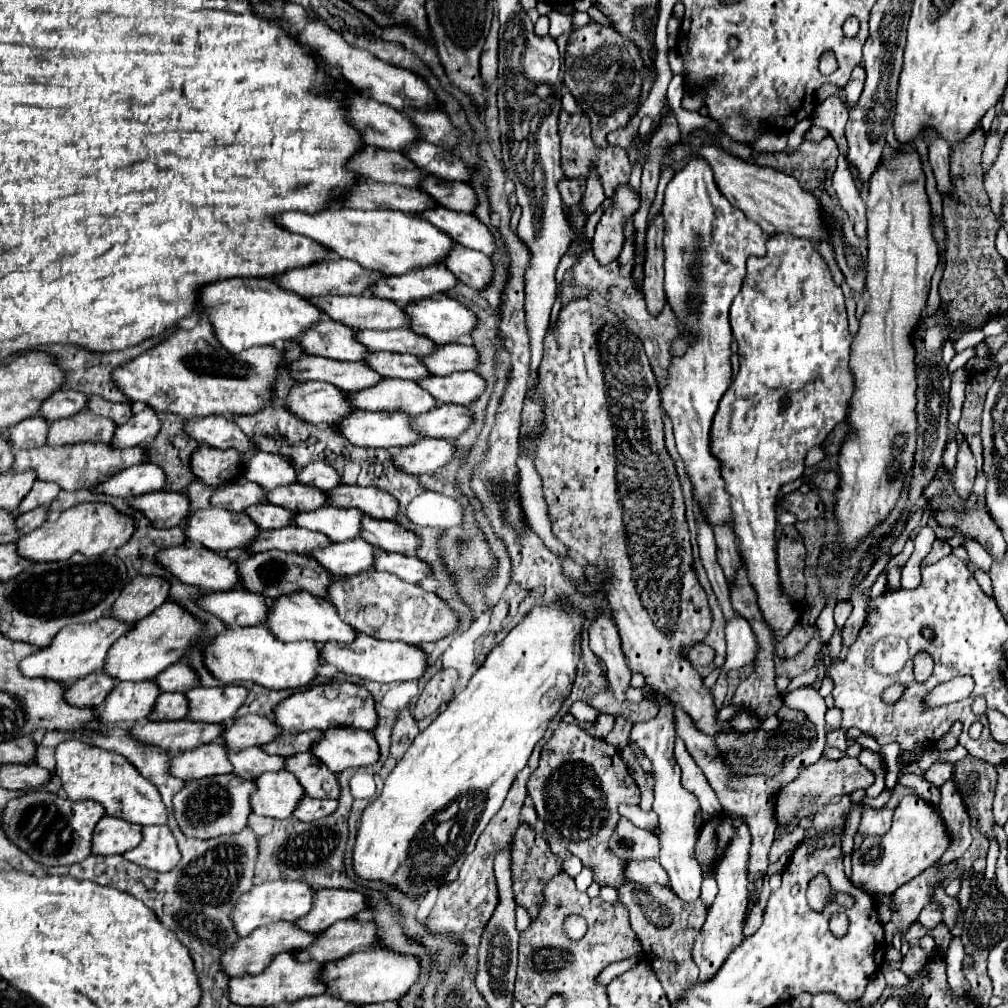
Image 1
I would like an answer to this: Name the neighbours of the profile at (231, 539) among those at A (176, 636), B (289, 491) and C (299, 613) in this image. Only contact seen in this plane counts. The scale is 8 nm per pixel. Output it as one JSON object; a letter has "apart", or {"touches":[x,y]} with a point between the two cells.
{"A":"apart","B":"apart","C":"apart"}

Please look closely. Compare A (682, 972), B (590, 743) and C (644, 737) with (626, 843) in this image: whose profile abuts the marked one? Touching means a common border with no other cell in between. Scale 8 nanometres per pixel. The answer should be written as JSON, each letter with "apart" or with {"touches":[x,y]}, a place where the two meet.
{"A":"apart","B":{"touches":[610,844]},"C":{"touches":[659,847]}}

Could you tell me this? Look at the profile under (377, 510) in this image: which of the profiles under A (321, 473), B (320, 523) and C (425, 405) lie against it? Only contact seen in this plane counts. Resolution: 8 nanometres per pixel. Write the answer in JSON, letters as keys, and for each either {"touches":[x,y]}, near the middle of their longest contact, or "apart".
{"A":{"touches":[335,487]},"B":{"touches":[347,508]},"C":"apart"}

